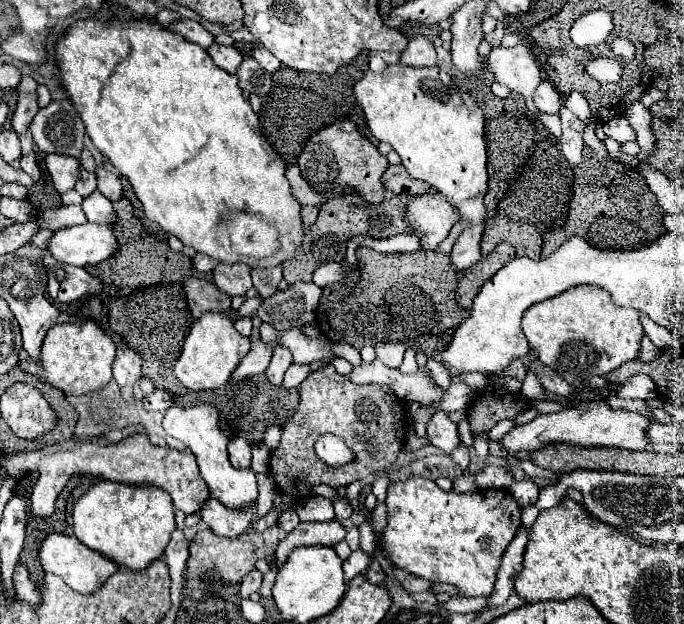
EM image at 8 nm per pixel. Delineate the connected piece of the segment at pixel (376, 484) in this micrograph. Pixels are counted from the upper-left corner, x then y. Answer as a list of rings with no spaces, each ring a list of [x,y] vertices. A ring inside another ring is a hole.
[[[377,475],[377,479],[373,481],[373,495],[377,497],[377,501],[379,501],[379,503],[383,503],[383,501],[385,501],[387,487],[389,487],[389,481],[387,481],[383,475]]]

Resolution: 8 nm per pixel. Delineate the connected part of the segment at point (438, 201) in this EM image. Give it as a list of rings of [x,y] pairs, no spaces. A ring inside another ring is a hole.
[[[429,191],[409,203],[407,221],[425,249],[437,249],[455,225],[457,215],[441,193]]]

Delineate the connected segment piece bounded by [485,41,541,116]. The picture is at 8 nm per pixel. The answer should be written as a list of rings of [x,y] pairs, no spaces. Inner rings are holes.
[[[527,41],[519,43],[513,49],[505,47],[491,49],[485,63],[497,83],[507,85],[513,93],[521,93],[527,108],[535,116],[541,113],[534,106],[532,96],[535,87],[541,83],[541,71],[531,55],[531,49],[527,47]]]

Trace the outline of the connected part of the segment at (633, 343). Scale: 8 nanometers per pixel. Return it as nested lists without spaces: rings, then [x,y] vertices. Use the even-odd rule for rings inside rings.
[[[573,287],[557,297],[531,305],[523,315],[521,329],[529,347],[537,351],[539,361],[557,371],[569,385],[581,383],[571,381],[571,377],[607,375],[635,359],[643,337],[639,311],[611,303],[611,297],[601,287]]]

